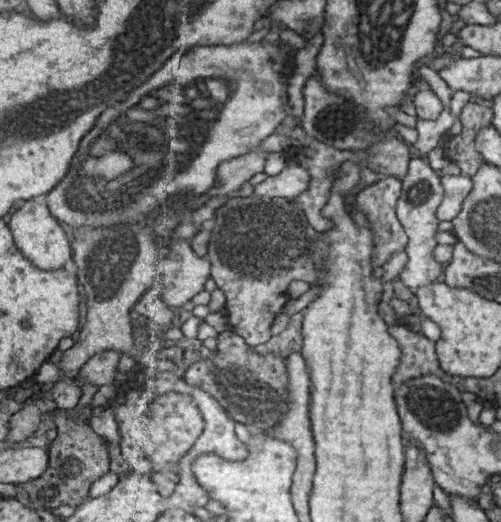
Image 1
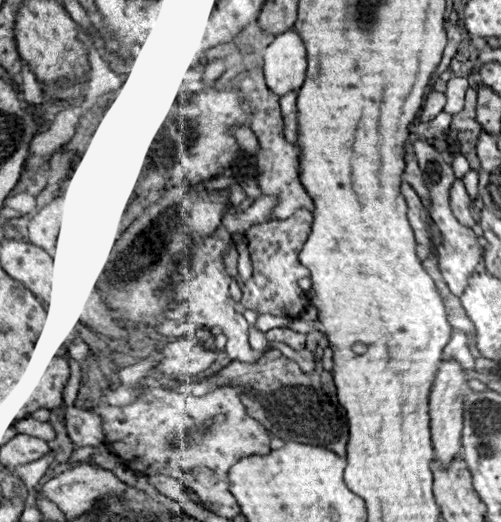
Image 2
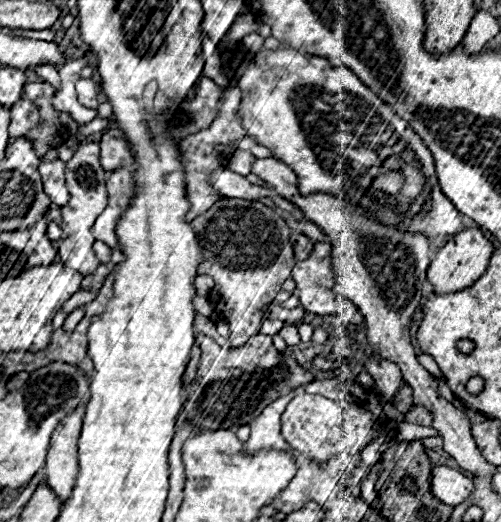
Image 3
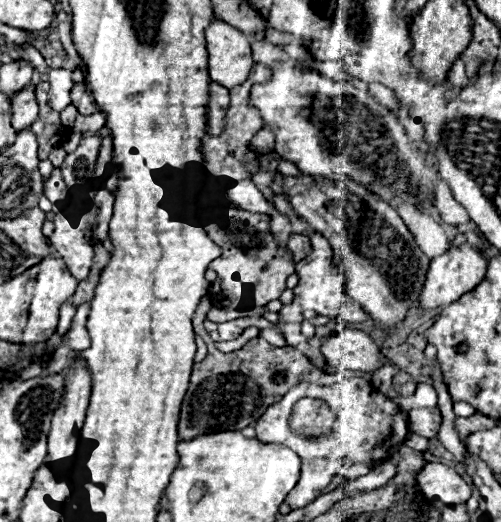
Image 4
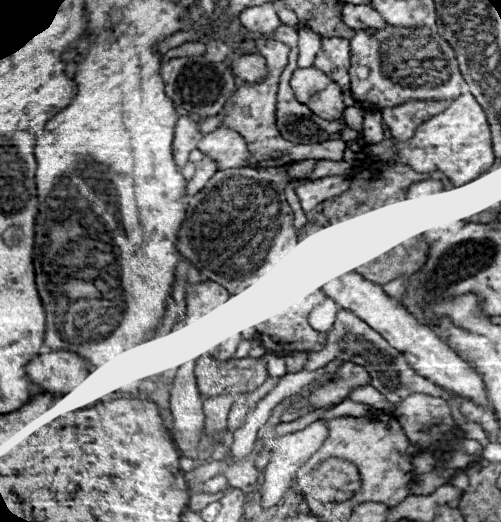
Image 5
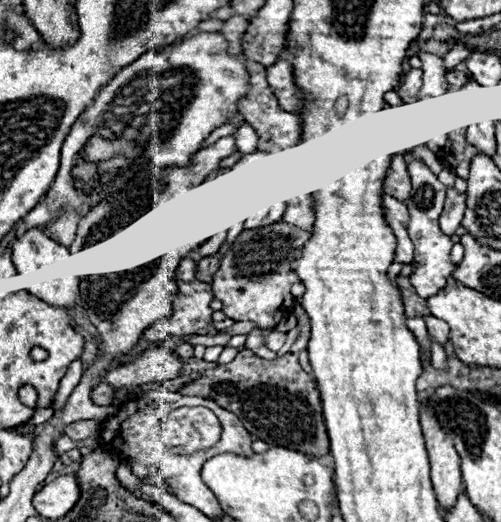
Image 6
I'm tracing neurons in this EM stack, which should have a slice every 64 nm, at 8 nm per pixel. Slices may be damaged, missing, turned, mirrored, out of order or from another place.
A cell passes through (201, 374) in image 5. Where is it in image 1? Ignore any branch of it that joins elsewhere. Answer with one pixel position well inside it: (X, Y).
(151, 306)

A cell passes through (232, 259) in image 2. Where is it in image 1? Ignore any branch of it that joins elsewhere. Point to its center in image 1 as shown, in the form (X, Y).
(200, 243)

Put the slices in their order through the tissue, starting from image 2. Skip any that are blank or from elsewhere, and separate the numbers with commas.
2, 4, 6, 3, 1, 5

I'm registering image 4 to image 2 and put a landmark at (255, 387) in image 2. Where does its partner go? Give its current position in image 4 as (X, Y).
(272, 374)

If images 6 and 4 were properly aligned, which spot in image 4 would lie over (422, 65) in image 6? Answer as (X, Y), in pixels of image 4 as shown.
(74, 77)

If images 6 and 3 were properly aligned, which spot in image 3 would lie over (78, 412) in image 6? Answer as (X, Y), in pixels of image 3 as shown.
(425, 403)

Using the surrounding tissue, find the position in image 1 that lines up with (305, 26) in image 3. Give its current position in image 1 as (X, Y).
(218, 22)

